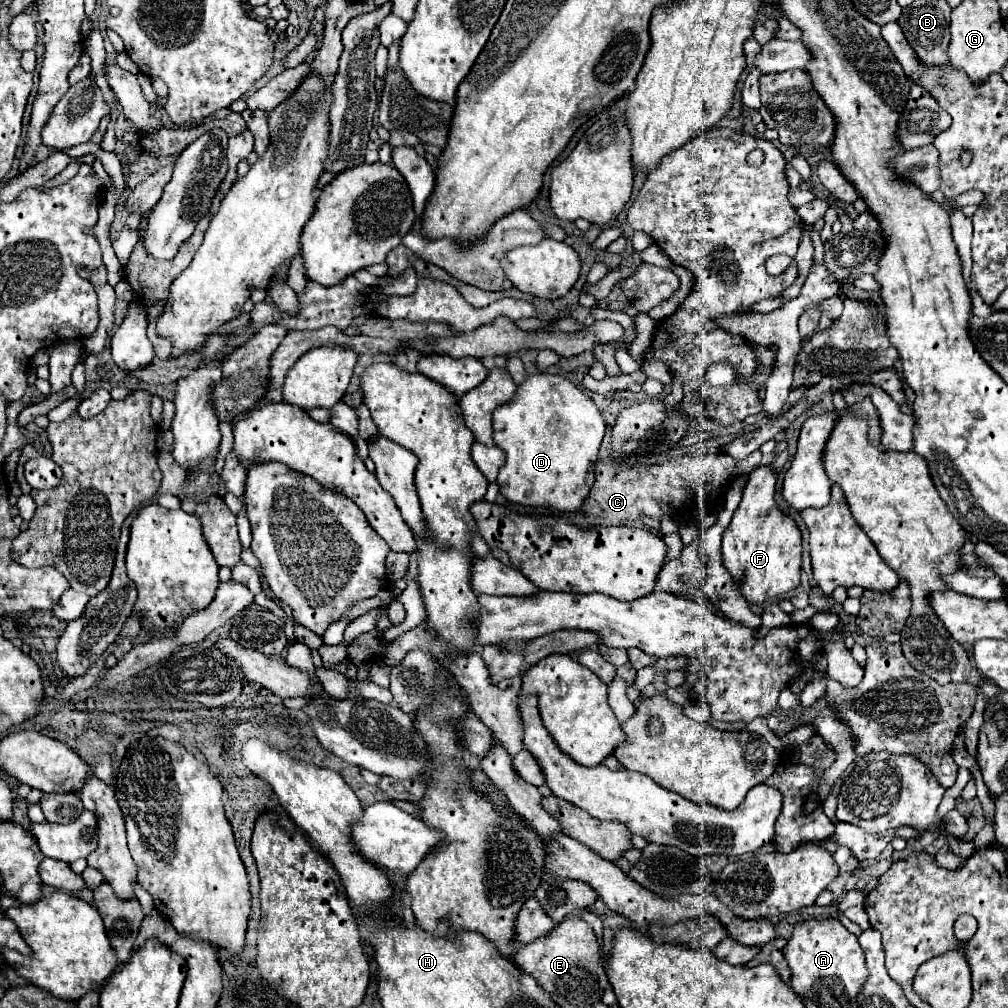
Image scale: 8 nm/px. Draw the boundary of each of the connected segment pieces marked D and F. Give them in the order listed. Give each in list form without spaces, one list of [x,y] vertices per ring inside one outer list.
[[[533,374],[517,386],[515,400],[499,406],[493,412],[493,440],[495,446],[503,448],[507,460],[499,470],[497,486],[499,492],[513,504],[521,506],[543,506],[559,512],[575,512],[581,508],[595,482],[595,462],[599,446],[605,434],[605,420],[597,406],[563,376]]]
[[[759,466],[755,468],[745,482],[743,488],[743,500],[739,508],[735,510],[731,524],[723,532],[723,558],[729,574],[733,578],[743,576],[743,586],[741,592],[747,596],[749,592],[789,592],[799,586],[799,570],[801,570],[801,532],[795,524],[793,518],[783,514],[779,506],[775,504],[775,484],[777,484],[777,474],[773,466]]]

